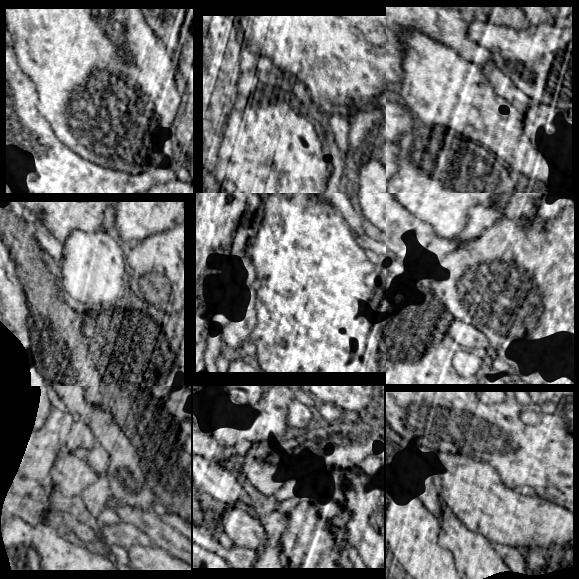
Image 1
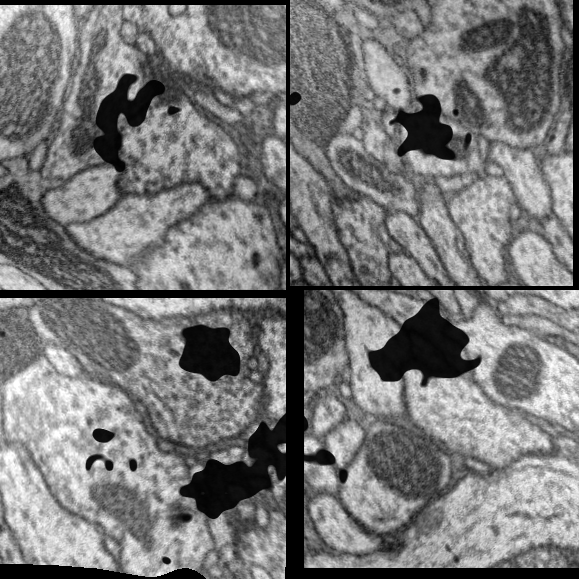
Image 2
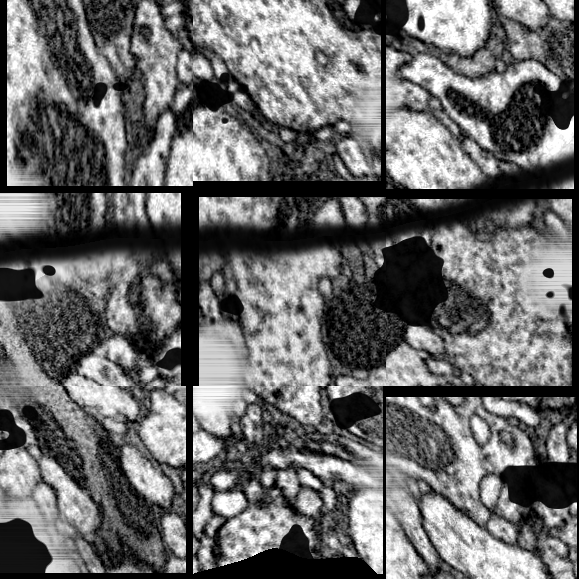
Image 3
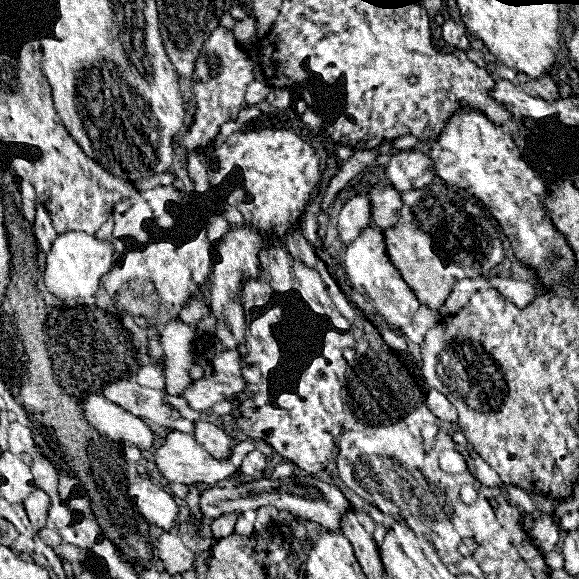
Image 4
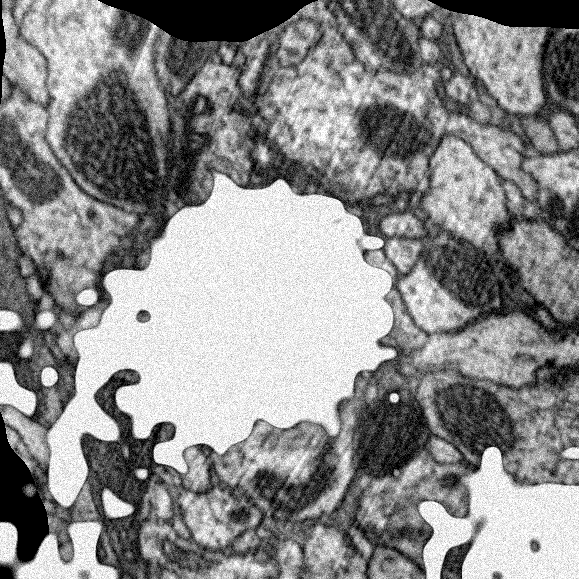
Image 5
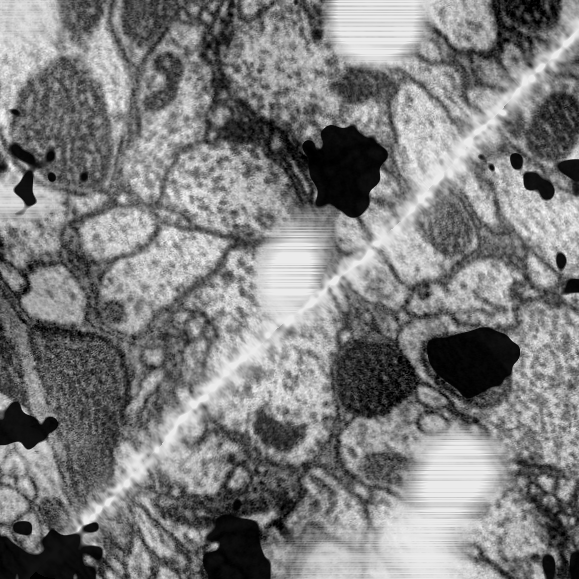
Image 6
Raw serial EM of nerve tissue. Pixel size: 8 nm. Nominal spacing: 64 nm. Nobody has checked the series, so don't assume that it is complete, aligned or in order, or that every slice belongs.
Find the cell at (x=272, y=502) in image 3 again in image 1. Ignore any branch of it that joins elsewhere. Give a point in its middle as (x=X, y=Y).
(x=312, y=547)

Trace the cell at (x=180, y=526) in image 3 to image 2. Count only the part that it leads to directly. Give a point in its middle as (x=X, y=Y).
(x=404, y=268)

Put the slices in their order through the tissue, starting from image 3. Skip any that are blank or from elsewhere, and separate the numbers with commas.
3, 4, 1, 6, 5, 2

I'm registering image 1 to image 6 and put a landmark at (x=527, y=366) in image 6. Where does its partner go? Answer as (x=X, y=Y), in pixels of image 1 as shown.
(x=563, y=278)

